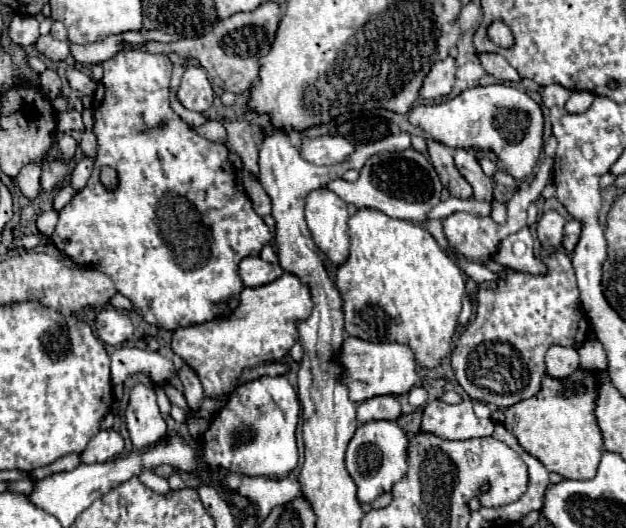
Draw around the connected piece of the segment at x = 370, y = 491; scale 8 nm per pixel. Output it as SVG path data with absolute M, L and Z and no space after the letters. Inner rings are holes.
M376 420L358 426L346 450L346 470L358 488L360 502L374 502L380 494L390 492L392 486L404 478L408 468L406 446L408 440L404 430L392 420Z

